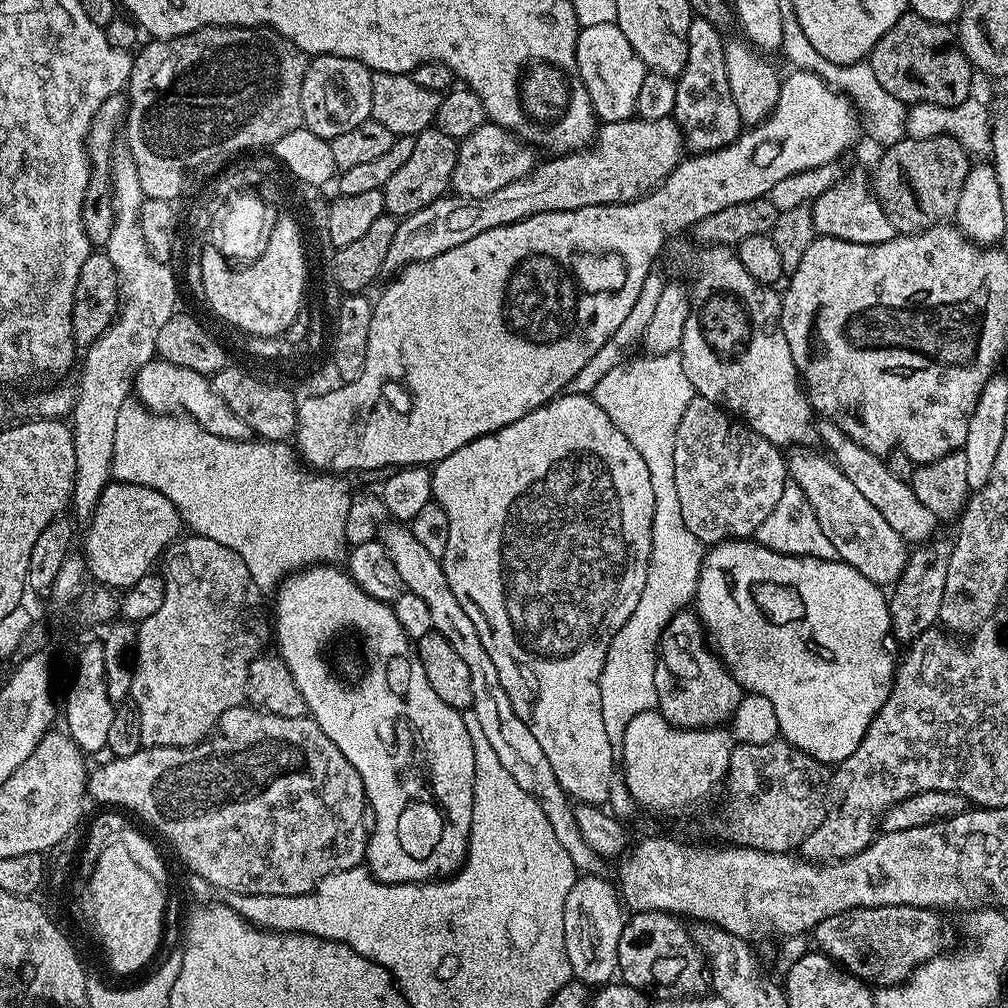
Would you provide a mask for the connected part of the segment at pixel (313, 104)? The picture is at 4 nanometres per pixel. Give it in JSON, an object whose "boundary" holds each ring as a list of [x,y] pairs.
{"boundary":[[[318,56],[309,59],[308,69],[302,78],[302,118],[303,127],[323,140],[332,141],[354,126],[362,126],[372,115],[370,90],[372,72],[357,60],[345,56]]]}

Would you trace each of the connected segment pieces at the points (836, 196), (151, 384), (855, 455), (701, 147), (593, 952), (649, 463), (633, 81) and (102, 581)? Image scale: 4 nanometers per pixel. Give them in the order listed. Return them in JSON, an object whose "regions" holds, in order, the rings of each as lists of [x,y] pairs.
{"regions":[[[[845,171],[840,180],[830,186],[830,190],[826,190],[818,199],[812,201],[810,207],[814,226],[821,236],[859,244],[877,244],[891,240],[897,235],[890,218],[886,218],[886,210],[880,205],[880,199],[876,196],[867,171]]],[[[153,358],[149,364],[142,366],[136,375],[134,392],[139,403],[150,412],[157,414],[183,414],[201,424],[210,434],[227,440],[247,440],[250,436],[249,428],[222,398],[212,388],[209,377],[198,374],[194,370],[186,370],[186,366],[174,366],[170,362]]],[[[821,419],[819,423],[820,440],[829,448],[827,451],[831,459],[836,461],[836,466],[842,470],[842,474],[846,474],[846,478],[854,482],[858,494],[862,494],[862,498],[866,498],[866,502],[870,502],[870,506],[874,506],[874,510],[878,510],[878,514],[886,518],[886,522],[894,529],[894,534],[901,536],[905,542],[927,542],[937,535],[936,516],[930,514],[930,510],[926,510],[926,506],[922,506],[918,498],[914,498],[914,490],[909,481],[894,478],[894,474],[890,474],[887,463],[881,457],[870,454],[870,450],[855,444],[834,422]]],[[[694,18],[690,22],[686,66],[676,80],[672,116],[684,134],[687,151],[692,154],[717,152],[734,143],[742,131],[738,106],[734,106],[730,82],[726,78],[726,40],[720,37],[718,29],[715,23],[703,18]]],[[[584,874],[573,879],[564,907],[564,937],[570,970],[575,979],[589,986],[609,983],[620,967],[618,942],[622,938],[626,912],[617,889],[604,879],[600,874]]],[[[679,353],[660,356],[646,354],[641,357],[625,359],[612,368],[592,393],[596,405],[606,411],[610,422],[614,422],[614,426],[618,426],[626,438],[630,438],[630,446],[642,454],[642,462],[646,462],[646,470],[650,470],[650,483],[654,486],[654,526],[646,586],[642,586],[634,614],[630,614],[630,618],[622,622],[622,630],[614,634],[600,675],[602,718],[606,722],[606,734],[610,734],[610,742],[616,750],[622,746],[630,718],[657,707],[654,670],[660,635],[674,614],[687,609],[695,601],[700,567],[706,551],[705,545],[690,534],[682,518],[678,490],[674,487],[674,438],[686,406],[695,396],[692,383],[682,367]]],[[[615,23],[580,29],[576,39],[576,72],[586,86],[586,94],[590,94],[597,121],[609,124],[631,120],[636,116],[638,90],[642,87],[646,69],[634,46],[626,42],[626,34],[622,34]]],[[[112,480],[102,490],[92,519],[87,521],[88,533],[84,536],[82,555],[89,577],[96,579],[97,585],[113,590],[127,590],[134,586],[143,576],[149,575],[152,563],[161,559],[162,553],[169,544],[181,535],[182,521],[174,502],[166,498],[166,494],[158,494],[158,490],[150,490],[141,484],[127,484],[121,480]]]]}

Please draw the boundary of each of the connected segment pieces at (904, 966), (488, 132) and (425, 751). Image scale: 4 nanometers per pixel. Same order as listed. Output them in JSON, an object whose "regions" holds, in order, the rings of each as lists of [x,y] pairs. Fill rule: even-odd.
{"regions":[[[[905,904],[846,910],[816,925],[815,947],[869,986],[902,984],[920,964],[941,955],[945,945],[940,916],[932,908]]],[[[486,122],[457,143],[451,191],[471,200],[486,198],[486,194],[494,194],[494,190],[502,190],[502,186],[510,186],[510,182],[532,173],[538,164],[535,155],[523,140],[517,140],[502,126]]],[[[330,564],[309,566],[301,571],[285,576],[275,589],[276,612],[274,608],[274,644],[277,644],[278,655],[284,659],[290,674],[294,678],[294,686],[302,694],[308,707],[307,715],[322,726],[322,734],[346,754],[350,766],[358,770],[362,778],[364,794],[369,805],[374,808],[376,825],[368,837],[366,867],[377,880],[383,884],[422,884],[437,878],[447,878],[460,871],[464,859],[468,856],[468,839],[472,825],[472,807],[474,806],[474,742],[470,742],[470,730],[466,730],[461,709],[446,706],[438,694],[426,682],[426,670],[422,670],[422,662],[418,658],[413,641],[398,626],[398,618],[394,618],[391,603],[370,598],[366,590],[362,590],[348,575],[343,567]]]]}

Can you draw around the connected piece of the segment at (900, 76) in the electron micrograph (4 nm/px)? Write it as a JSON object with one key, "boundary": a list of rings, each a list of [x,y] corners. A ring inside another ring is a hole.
{"boundary":[[[911,10],[882,34],[871,50],[870,63],[882,88],[907,106],[934,103],[935,106],[957,107],[974,92],[974,69],[960,48],[953,29],[946,24],[930,22]]]}

